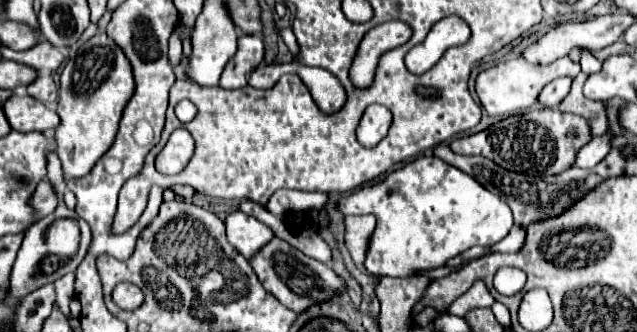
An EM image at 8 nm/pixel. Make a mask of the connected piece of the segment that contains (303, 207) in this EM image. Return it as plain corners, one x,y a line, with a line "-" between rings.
278,189
266,209
274,215
286,215
290,211
318,211
324,207
328,195
326,193
302,193
302,191
292,191
292,189

